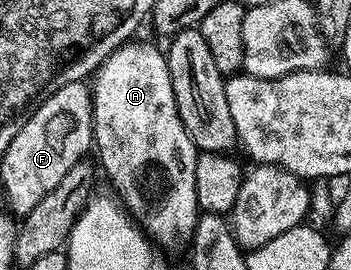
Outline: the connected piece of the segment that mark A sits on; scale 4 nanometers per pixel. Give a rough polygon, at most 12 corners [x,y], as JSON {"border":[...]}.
{"border":[[132,39],[89,85],[93,145],[152,242],[190,238],[197,150],[164,50]]}

